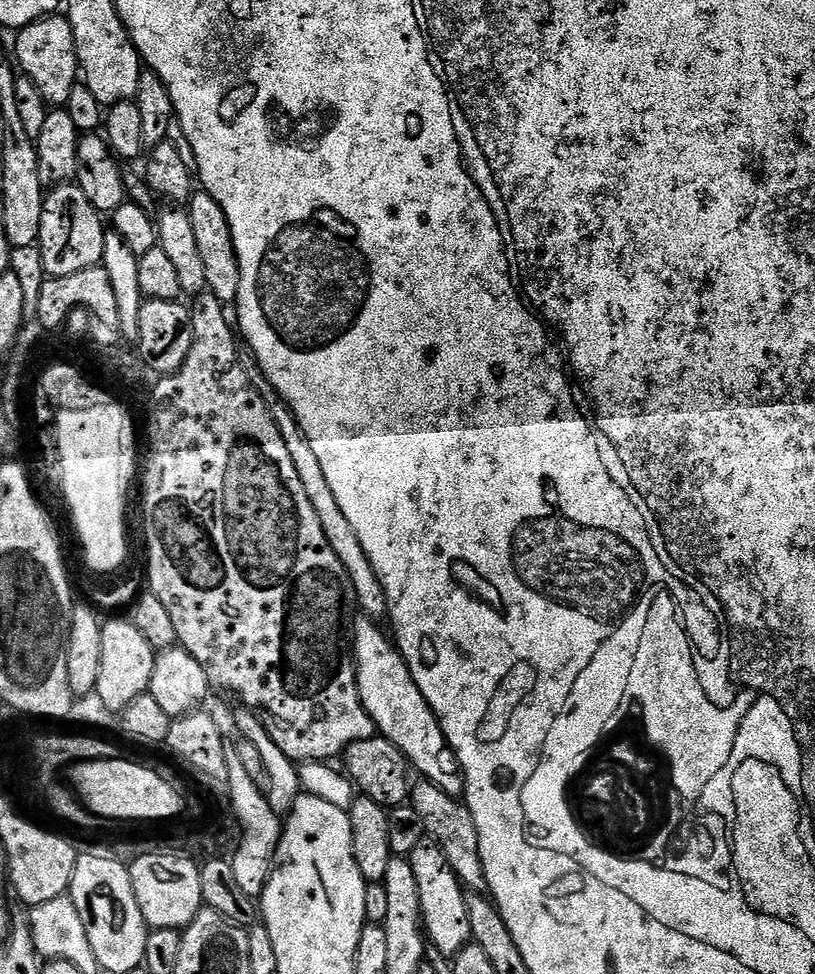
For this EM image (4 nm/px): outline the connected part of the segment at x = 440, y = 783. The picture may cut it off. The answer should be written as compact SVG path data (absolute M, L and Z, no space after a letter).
M360 618L352 628L350 647L356 659L358 694L362 698L362 706L375 722L377 733L394 742L394 746L398 746L409 765L423 779L438 786L438 790L446 790L446 794L463 797L466 776L460 767L460 757L444 736L444 725L436 717L428 698L422 694L420 681L412 677L410 665L400 655L389 633L380 628L383 627L377 621L367 618Z

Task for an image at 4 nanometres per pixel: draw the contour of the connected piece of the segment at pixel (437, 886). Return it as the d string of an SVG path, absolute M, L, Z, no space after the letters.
M434 839L420 840L406 859L414 870L414 878L418 878L420 915L424 921L427 943L444 956L455 958L467 944L473 943L470 910L466 908L466 888L454 874L446 854Z

